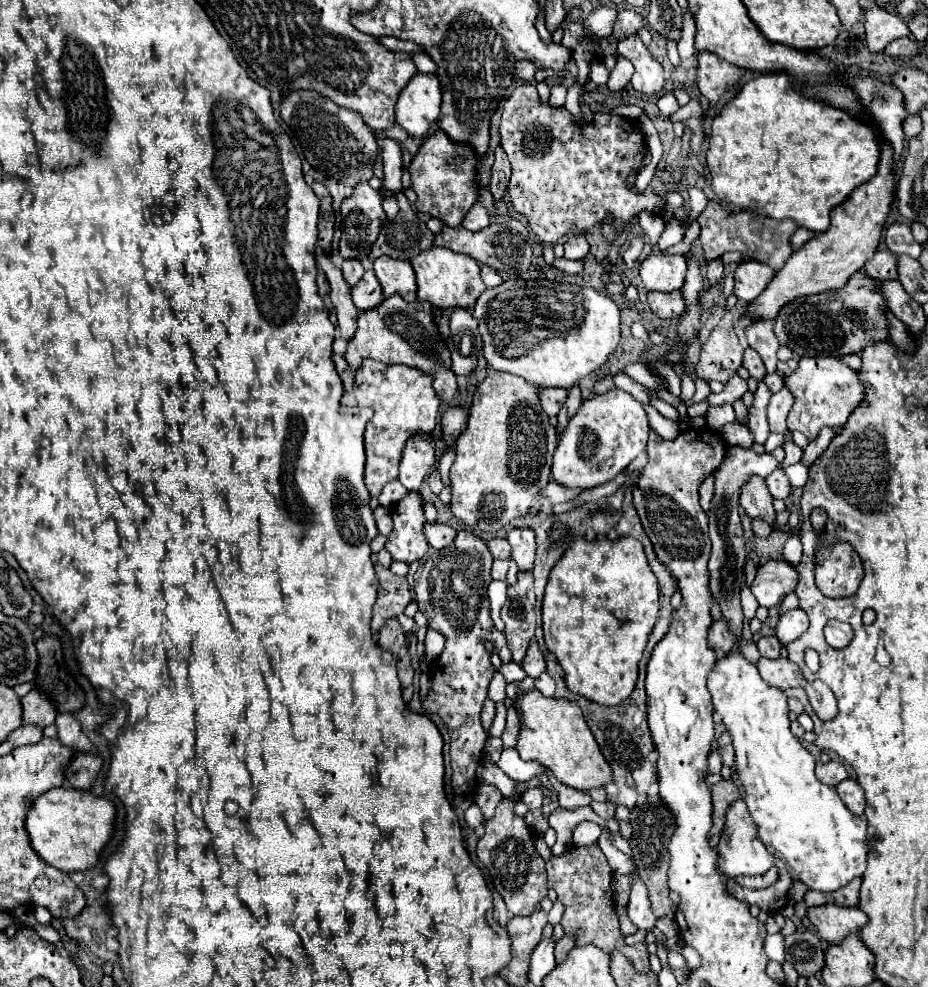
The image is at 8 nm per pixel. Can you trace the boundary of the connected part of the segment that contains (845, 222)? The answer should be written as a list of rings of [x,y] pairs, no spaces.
[[[880,139],[880,165],[878,173],[868,181],[856,187],[850,197],[832,209],[832,223],[830,229],[824,233],[814,235],[804,247],[796,249],[786,265],[774,275],[774,279],[768,283],[764,293],[756,297],[746,307],[748,319],[774,319],[782,305],[792,301],[800,295],[812,295],[812,293],[824,293],[830,289],[840,289],[844,283],[864,267],[868,259],[878,249],[882,231],[886,229],[886,219],[890,215],[890,207],[894,201],[896,191],[896,175],[892,171],[894,167],[894,149],[886,139]]]

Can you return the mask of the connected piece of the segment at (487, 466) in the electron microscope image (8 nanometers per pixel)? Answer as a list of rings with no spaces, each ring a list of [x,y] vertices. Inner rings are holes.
[[[494,371],[488,373],[482,383],[478,383],[466,429],[456,443],[456,461],[450,469],[452,499],[448,507],[460,523],[484,533],[496,533],[510,521],[526,515],[532,499],[540,493],[542,487],[550,483],[550,465],[558,435],[552,435],[556,429],[548,419],[544,419],[544,415],[540,415],[540,411],[542,407],[538,403],[536,387],[516,375]]]

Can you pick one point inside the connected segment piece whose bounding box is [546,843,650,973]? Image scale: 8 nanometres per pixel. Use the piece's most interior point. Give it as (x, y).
(581, 877)

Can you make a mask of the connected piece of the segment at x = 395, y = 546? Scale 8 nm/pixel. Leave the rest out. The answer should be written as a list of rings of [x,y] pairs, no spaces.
[[[408,491],[392,511],[394,529],[388,535],[386,549],[394,561],[414,563],[428,557],[428,541],[424,539],[424,499],[418,491]]]

